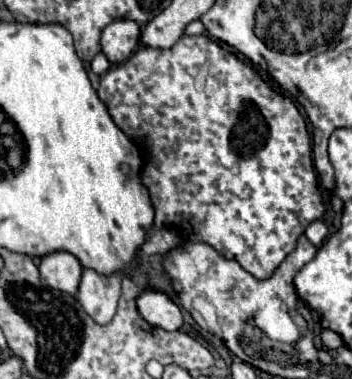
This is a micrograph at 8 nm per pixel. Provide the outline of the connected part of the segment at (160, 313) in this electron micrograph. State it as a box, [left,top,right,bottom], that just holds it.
[137,288,183,330]

